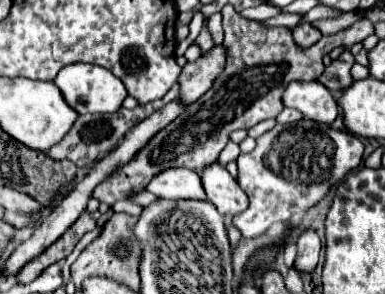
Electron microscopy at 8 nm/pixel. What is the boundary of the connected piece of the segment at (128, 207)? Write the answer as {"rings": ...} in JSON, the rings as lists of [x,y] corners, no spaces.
{"rings":[[[118,201],[116,205],[112,205],[112,211],[114,213],[128,213],[128,215],[134,215],[134,217],[138,217],[140,215],[140,211],[142,211],[142,207],[140,205],[136,205],[136,203],[132,203],[132,201]]]}

